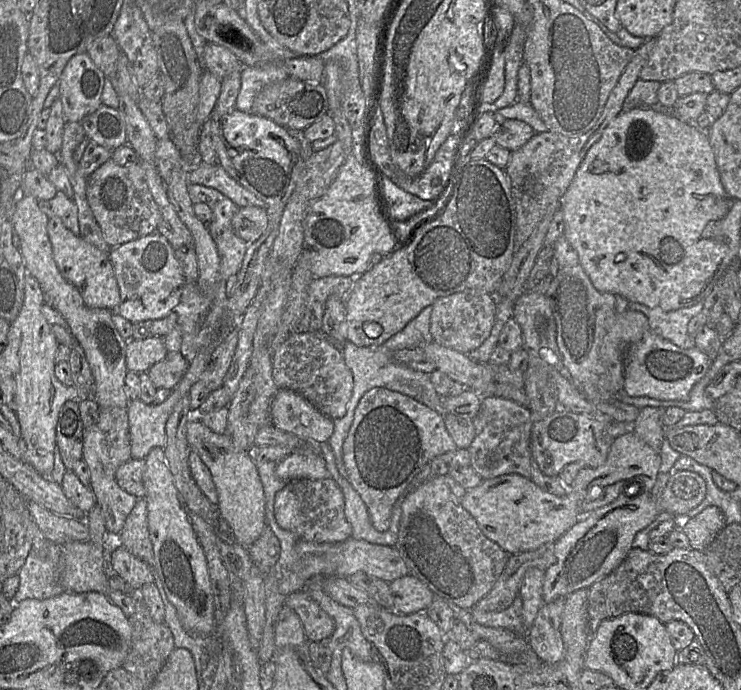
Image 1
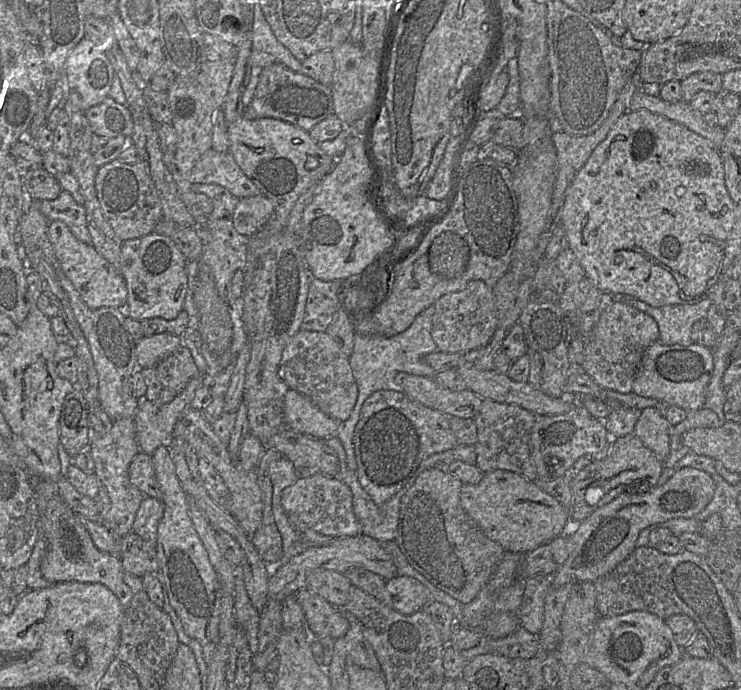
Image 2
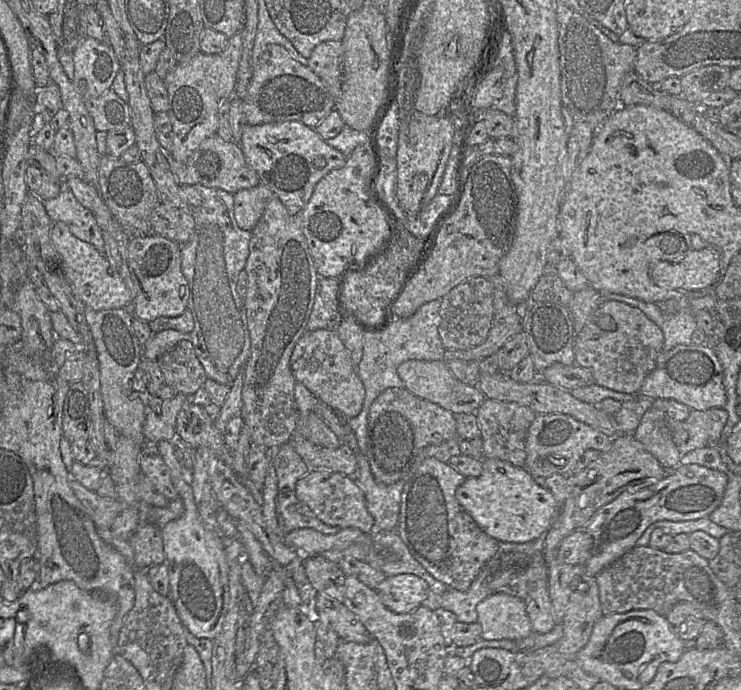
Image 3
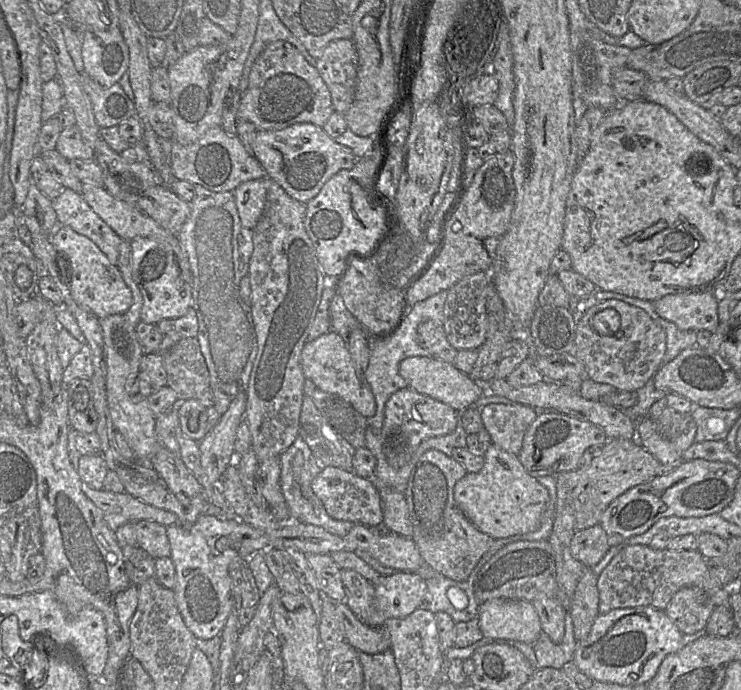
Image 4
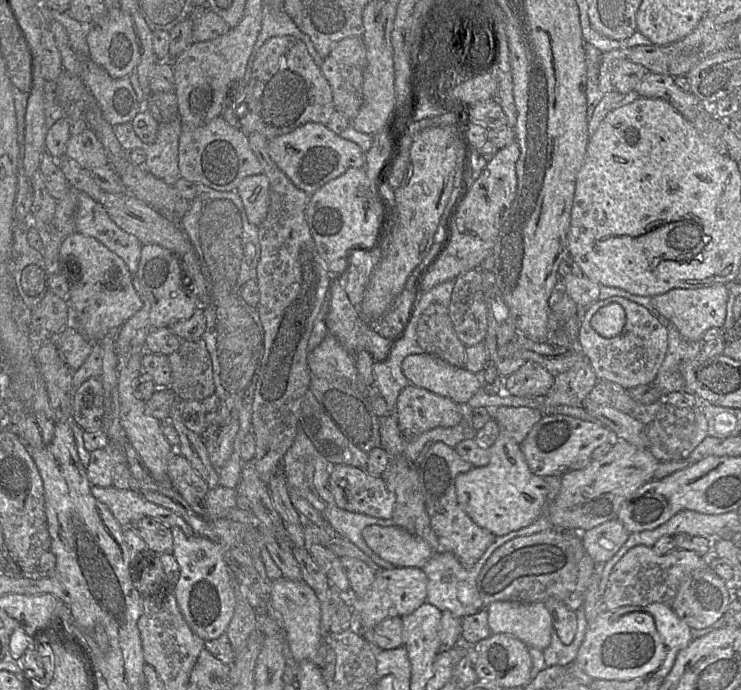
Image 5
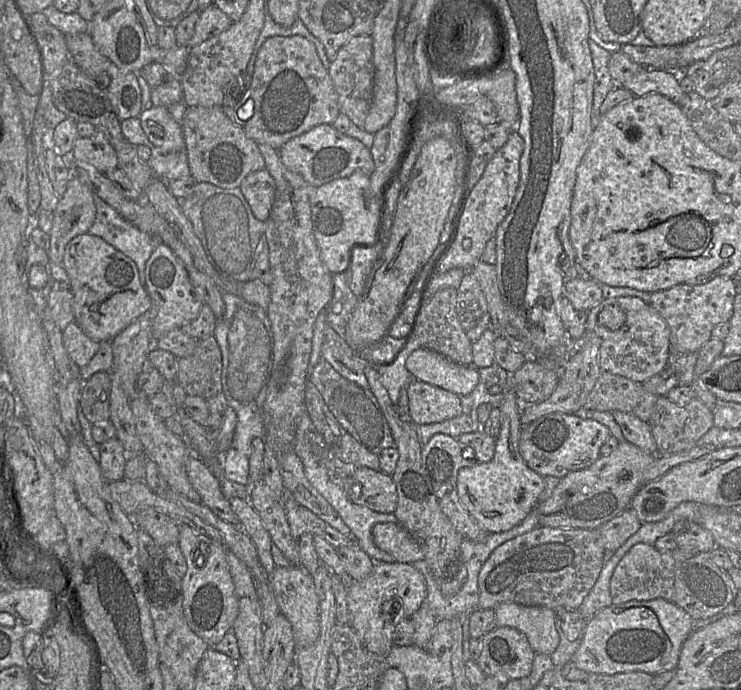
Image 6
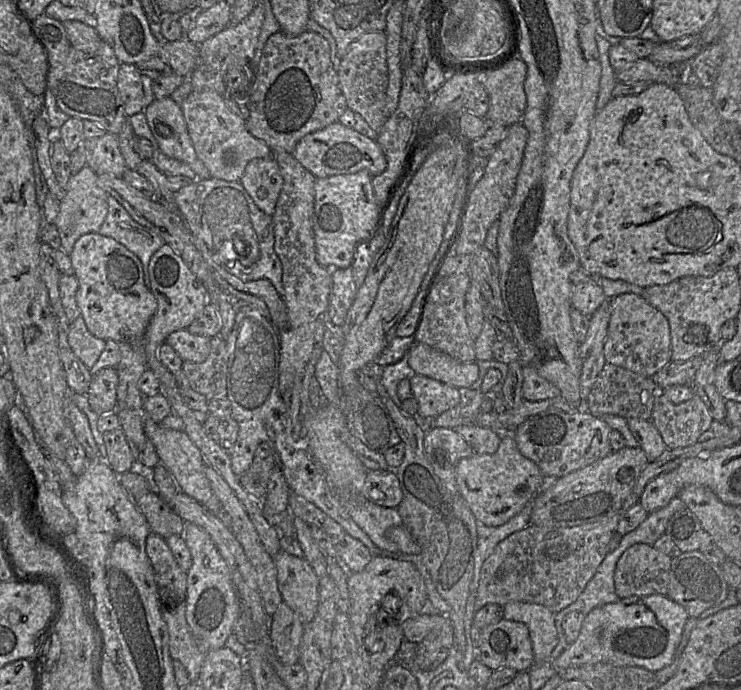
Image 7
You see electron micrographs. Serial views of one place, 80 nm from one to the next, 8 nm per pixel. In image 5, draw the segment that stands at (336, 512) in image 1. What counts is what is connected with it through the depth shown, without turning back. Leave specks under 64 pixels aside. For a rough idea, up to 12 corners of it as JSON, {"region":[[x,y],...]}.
{"region":[[330,467],[341,509],[391,519],[393,495],[381,476]]}

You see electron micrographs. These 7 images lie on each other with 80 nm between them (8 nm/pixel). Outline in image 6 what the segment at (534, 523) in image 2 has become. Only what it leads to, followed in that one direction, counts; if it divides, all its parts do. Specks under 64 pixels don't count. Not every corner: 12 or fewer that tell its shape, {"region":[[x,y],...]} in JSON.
{"region":[[507,382],[492,460],[461,468],[461,503],[489,533],[537,506],[544,477],[520,454],[518,397]]}

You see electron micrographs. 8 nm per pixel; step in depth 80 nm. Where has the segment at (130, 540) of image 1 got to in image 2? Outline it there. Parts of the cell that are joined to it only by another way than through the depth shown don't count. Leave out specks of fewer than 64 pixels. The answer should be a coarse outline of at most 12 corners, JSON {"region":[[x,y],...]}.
{"region":[[145,496],[131,532],[156,547],[161,499]]}

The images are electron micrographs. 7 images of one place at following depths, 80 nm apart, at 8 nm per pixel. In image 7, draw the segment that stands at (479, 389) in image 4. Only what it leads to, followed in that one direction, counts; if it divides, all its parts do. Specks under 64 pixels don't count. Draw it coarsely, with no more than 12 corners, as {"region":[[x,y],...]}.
{"region":[[414,343],[408,364],[416,374],[455,388],[479,377],[476,362],[460,362]]}

